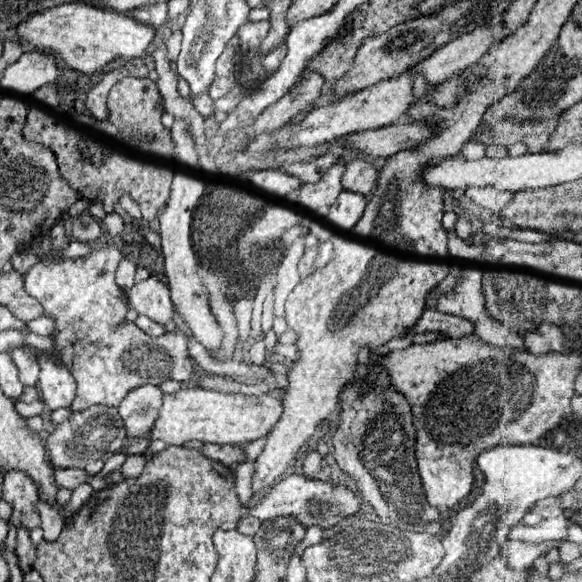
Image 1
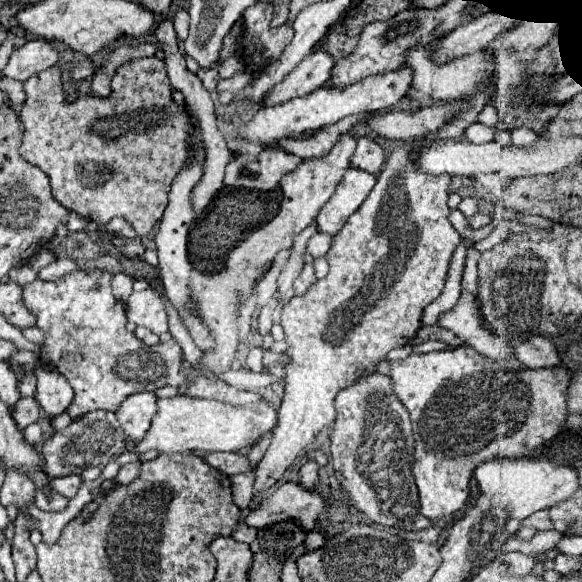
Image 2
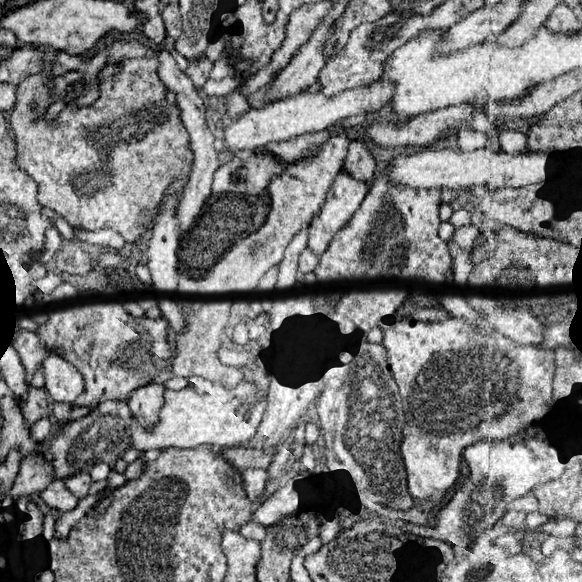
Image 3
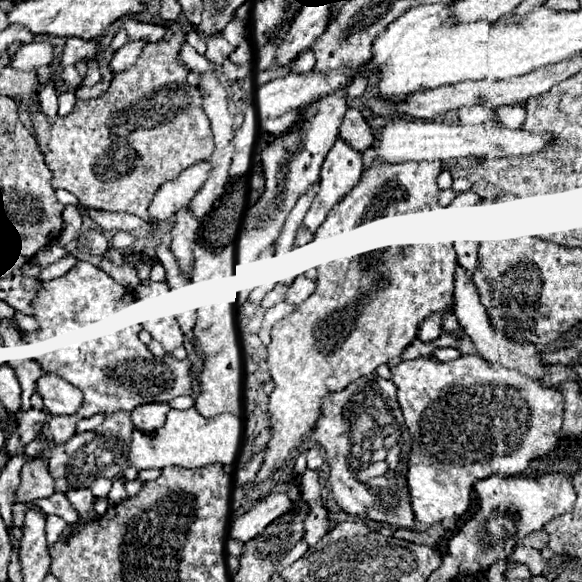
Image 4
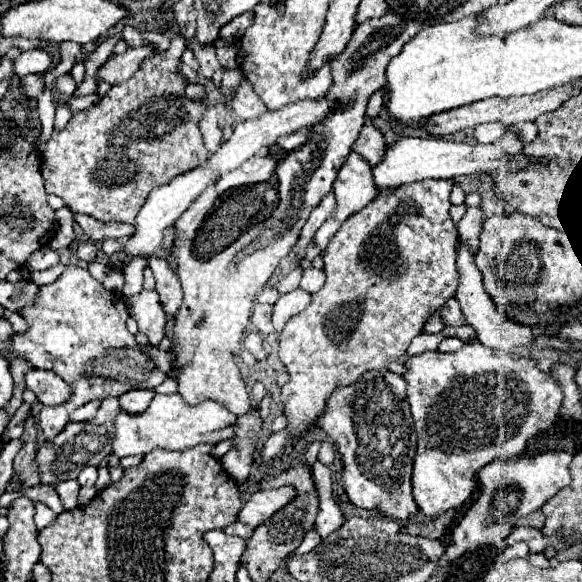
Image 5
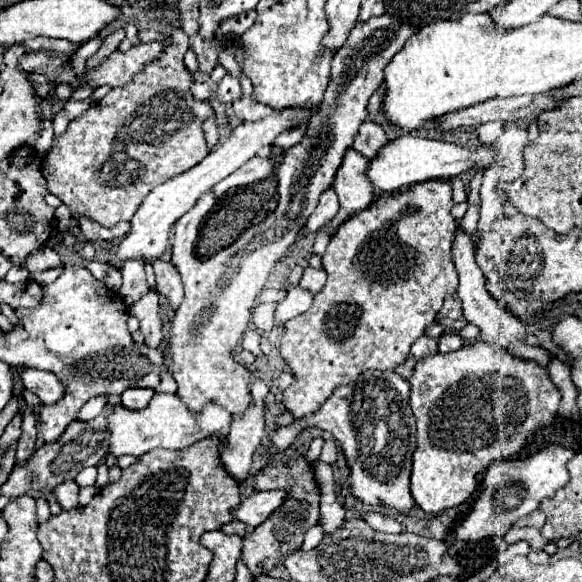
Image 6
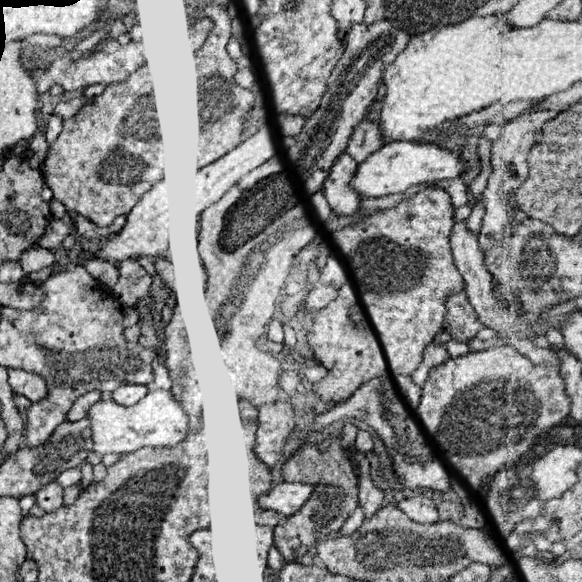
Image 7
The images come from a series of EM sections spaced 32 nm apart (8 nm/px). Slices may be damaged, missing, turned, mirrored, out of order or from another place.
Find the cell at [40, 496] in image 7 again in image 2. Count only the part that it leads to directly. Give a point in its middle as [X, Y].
[67, 486]

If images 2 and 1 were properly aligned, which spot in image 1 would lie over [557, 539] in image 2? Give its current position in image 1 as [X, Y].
[561, 526]

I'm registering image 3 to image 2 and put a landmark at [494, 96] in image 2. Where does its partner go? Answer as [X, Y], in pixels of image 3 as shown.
[484, 99]

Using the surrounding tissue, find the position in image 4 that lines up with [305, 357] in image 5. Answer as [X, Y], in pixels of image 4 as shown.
[293, 365]

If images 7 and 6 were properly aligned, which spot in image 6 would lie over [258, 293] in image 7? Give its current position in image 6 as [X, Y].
[233, 302]

